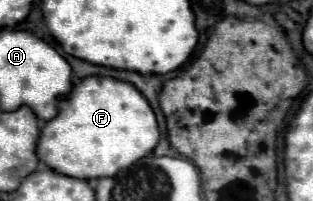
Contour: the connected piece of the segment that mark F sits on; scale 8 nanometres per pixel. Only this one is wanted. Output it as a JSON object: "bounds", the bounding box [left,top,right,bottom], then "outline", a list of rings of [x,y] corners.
{"bounds":[36,75,159,181],"outline":[[[90,75],[84,77],[78,85],[74,85],[66,97],[58,99],[58,115],[44,125],[36,145],[36,155],[52,171],[88,181],[106,175],[117,175],[129,168],[130,163],[136,163],[138,159],[146,157],[156,147],[159,139],[156,115],[148,101],[144,99],[144,95],[132,83],[102,75]]]}

